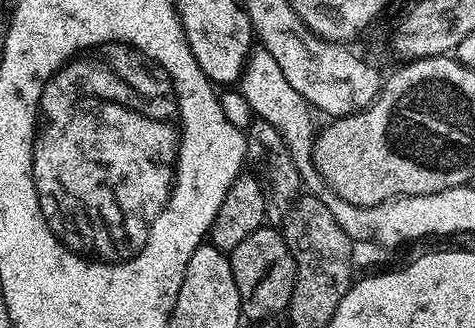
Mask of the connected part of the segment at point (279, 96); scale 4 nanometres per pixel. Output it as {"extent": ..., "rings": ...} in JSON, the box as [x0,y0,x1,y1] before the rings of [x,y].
{"extent":[238,49,322,189],"rings":[[[256,49],[249,54],[244,72],[238,80],[238,90],[242,93],[242,97],[246,97],[255,118],[270,121],[270,125],[274,125],[274,129],[282,133],[282,141],[286,141],[286,149],[298,169],[301,184],[308,189],[316,189],[312,188],[316,186],[319,188],[322,180],[312,163],[312,145],[318,134],[318,123],[312,120],[313,108],[303,99],[302,94],[286,81],[282,70],[278,69],[278,64],[270,53]]]}

